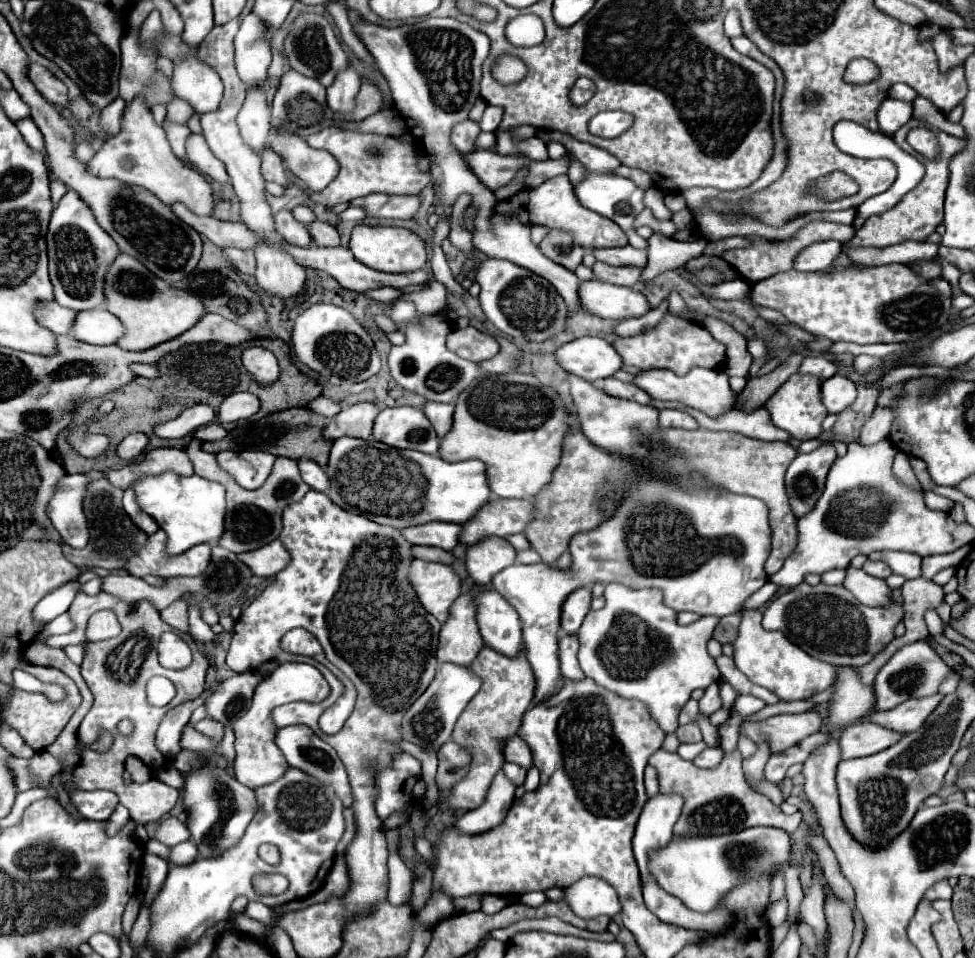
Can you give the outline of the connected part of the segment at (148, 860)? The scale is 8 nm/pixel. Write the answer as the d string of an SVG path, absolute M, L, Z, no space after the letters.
M145 855L143 859L143 875L147 875L149 879L149 889L145 895L151 895L151 891L159 891L167 879L167 871L169 871L169 865L165 859L161 857L155 857L155 855Z

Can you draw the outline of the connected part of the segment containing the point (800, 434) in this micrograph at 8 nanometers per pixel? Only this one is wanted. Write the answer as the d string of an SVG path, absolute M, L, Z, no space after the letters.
M791 375L764 405L771 415L771 423L795 439L815 439L821 433L821 421L827 417L825 407L821 405L821 381L815 375Z

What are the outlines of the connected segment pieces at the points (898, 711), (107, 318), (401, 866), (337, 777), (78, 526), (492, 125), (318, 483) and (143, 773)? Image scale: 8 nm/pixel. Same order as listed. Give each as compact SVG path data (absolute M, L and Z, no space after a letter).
M931 695L927 699L909 699L907 703L901 703L899 707L891 709L891 711L883 711L883 713L871 713L867 719L863 721L873 721L879 723L887 729L893 731L903 731L903 733L913 733L917 731L927 717L935 711L935 707L941 703L943 695Z
M103 307L79 311L69 329L71 337L93 345L113 345L121 333L123 325L119 323L119 319L115 319L115 315L111 315Z
M391 829L385 833L387 845L389 845L389 891L387 901L393 905L407 903L411 897L413 887L413 873L405 867L405 863L397 855L399 847L399 829Z
M291 725L291 727L283 727L283 729L277 729L275 733L275 745L283 751L287 763L291 767L297 767L301 771L307 771L311 777L323 781L323 783L331 783L339 795L339 799L343 799L343 805L345 807L351 807L353 805L353 795L351 795L351 785L349 785L349 777L347 777L347 771L341 763L341 759L337 757L335 749L329 747L325 741L321 741L309 727L303 727L303 725Z
M63 475L57 481L55 495L47 505L47 517L61 533L63 541L75 549L83 549L89 541L81 499L85 495L89 479L85 475Z
M487 107L485 113L483 113L483 119L481 119L481 129L483 131L497 129L499 123L501 123L501 117L503 117L503 109L501 107Z
M299 459L297 465L299 465L303 481L307 485L311 485L311 489L315 489L315 491L325 491L327 489L327 475L325 475L321 465L317 465L311 459Z
M129 756L126 759L125 769L137 783L144 783L152 777L152 770L135 756Z

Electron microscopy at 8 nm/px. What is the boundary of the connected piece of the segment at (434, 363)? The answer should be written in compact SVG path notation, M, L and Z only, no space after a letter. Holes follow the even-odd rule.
M397 303L389 311L389 317L393 317L393 321L407 325L405 327L405 337L407 337L405 343L401 347L393 347L389 353L389 359L387 359L391 377L403 389L423 395L429 401L451 403L479 375L477 363L465 361L445 347L445 337L451 331L451 327L445 319L441 319L437 315L419 315L415 311L413 303ZM413 319L419 319L419 323L411 323Z

